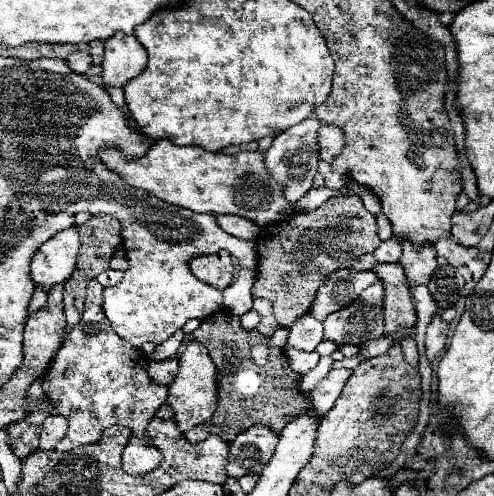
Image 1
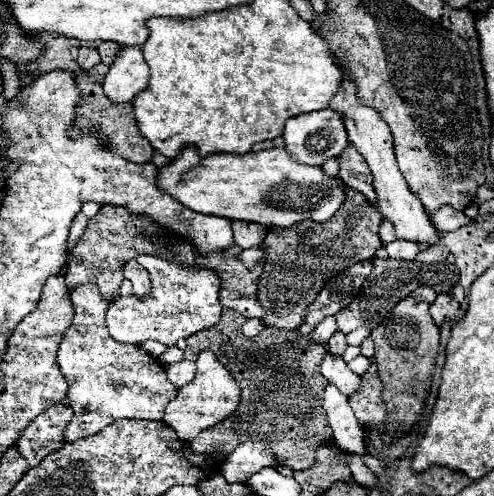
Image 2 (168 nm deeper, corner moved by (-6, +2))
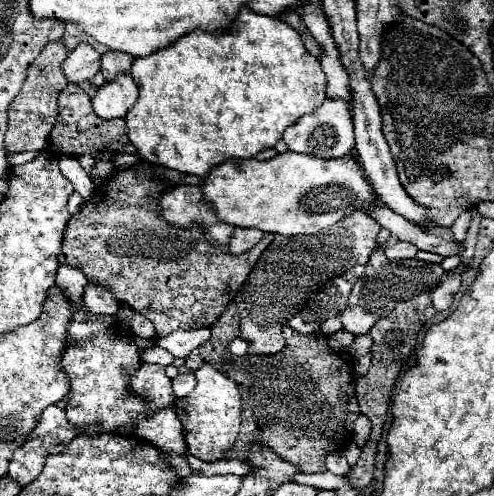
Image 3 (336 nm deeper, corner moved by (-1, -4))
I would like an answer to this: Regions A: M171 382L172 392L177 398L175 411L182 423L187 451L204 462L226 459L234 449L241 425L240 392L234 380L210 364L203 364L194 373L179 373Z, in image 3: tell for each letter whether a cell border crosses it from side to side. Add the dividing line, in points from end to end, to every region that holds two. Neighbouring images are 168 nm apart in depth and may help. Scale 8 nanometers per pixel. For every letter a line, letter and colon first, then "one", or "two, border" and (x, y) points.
A: two, border (193, 373), (196, 380), (194, 388), (185, 397), (177, 400)

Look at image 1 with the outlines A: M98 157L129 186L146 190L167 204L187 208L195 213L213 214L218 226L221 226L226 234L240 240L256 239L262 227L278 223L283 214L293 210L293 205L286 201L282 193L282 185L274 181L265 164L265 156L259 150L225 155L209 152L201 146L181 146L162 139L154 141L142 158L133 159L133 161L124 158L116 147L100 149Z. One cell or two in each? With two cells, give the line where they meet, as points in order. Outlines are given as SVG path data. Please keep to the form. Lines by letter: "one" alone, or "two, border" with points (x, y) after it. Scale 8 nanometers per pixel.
A: two, border (215, 216), (221, 213), (241, 215), (260, 228)

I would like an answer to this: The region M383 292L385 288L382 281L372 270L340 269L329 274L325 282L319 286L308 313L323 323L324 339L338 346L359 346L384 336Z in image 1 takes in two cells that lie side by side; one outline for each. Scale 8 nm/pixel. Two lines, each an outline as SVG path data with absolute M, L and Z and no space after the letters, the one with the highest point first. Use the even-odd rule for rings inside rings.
M353 268L329 274L315 293L308 313L323 323L329 314L346 308L361 297L361 293L372 286L377 277L372 270L354 271Z
M377 277L373 285L361 293L361 297L346 308L329 314L323 321L324 339L338 346L359 346L384 336L383 292L385 288Z

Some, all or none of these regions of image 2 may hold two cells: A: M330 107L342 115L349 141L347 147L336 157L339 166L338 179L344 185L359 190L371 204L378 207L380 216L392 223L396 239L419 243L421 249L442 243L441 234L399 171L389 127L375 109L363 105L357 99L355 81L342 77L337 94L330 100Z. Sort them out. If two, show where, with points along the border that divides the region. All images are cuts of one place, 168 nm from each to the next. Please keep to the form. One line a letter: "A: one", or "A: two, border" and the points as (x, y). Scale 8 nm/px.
A: two, border (349, 142), (356, 148), (368, 166), (376, 204)

